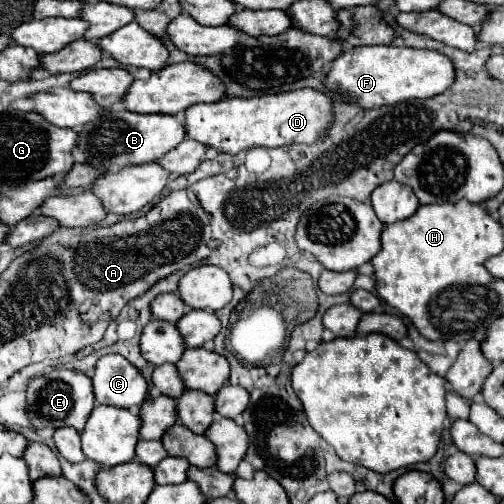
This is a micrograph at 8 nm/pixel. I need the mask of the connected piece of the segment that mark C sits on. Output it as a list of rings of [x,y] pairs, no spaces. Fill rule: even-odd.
[[[104,355],[96,363],[92,383],[96,405],[114,405],[128,409],[142,405],[148,395],[148,383],[144,375],[122,355]]]

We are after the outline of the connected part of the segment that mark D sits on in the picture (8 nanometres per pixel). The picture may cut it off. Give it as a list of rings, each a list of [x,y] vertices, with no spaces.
[[[298,89],[260,97],[226,97],[218,103],[192,105],[184,111],[184,129],[194,139],[218,153],[236,155],[252,147],[286,147],[292,143],[312,143],[324,135],[332,123],[332,99],[314,89]]]

